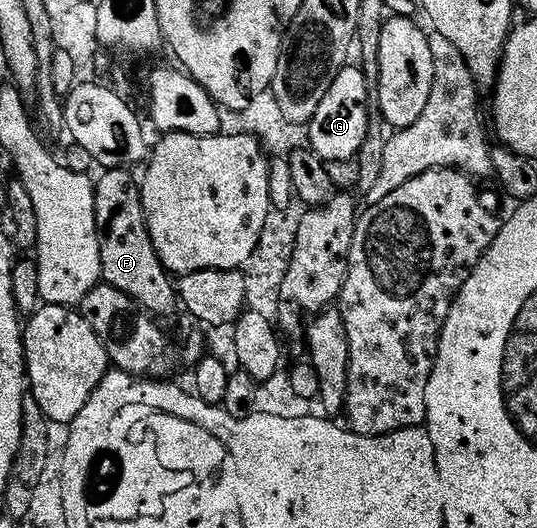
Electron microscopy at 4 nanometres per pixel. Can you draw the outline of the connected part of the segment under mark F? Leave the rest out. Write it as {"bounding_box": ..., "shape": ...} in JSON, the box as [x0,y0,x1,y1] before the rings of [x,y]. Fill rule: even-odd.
{"bounding_box":[94,167,180,318],"shape":[[[126,167],[106,169],[103,177],[96,181],[94,206],[102,239],[102,281],[124,291],[147,313],[162,318],[179,308],[180,301],[176,296],[175,282],[163,267],[150,238],[139,182],[136,177],[134,181],[130,173],[133,172]]]}

